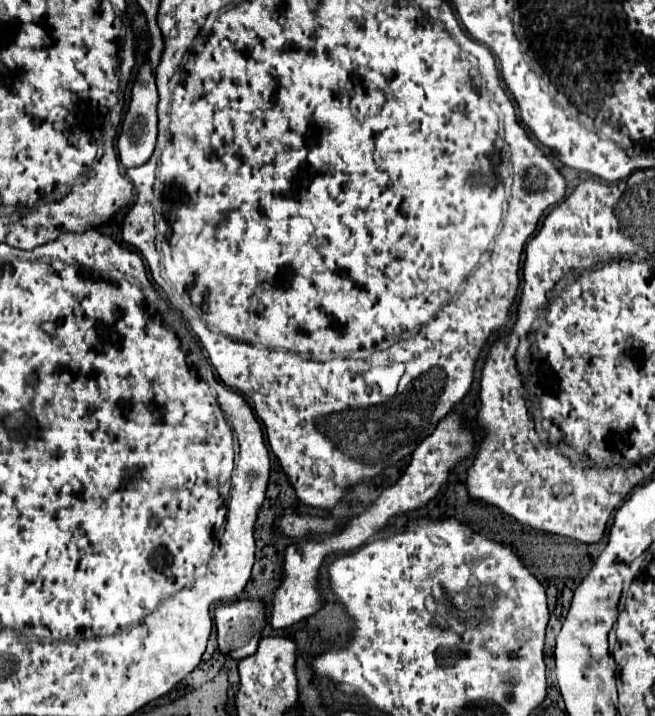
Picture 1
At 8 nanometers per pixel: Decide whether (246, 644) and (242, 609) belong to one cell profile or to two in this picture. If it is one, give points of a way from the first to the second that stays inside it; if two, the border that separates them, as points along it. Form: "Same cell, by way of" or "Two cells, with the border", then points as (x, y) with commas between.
Same cell, by way of (244, 627)

